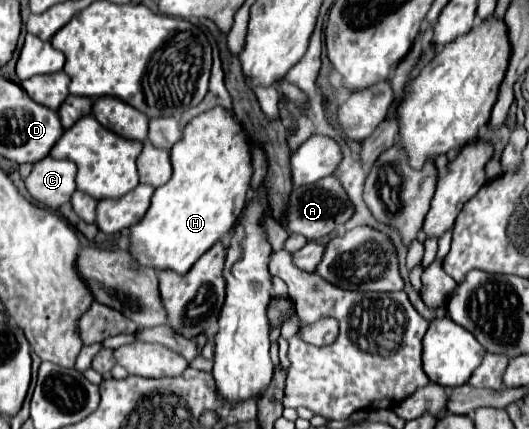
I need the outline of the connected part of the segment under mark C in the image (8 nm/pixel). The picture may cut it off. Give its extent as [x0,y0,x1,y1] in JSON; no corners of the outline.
[25,156,77,210]

